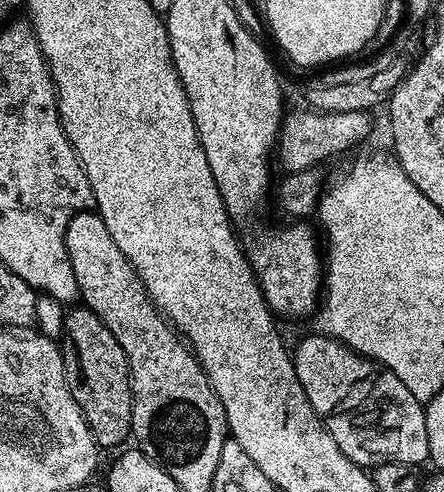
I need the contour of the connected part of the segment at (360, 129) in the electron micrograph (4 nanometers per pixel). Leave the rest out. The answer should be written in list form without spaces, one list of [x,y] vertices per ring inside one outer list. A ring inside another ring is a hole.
[[[302,110],[303,112],[288,111],[283,118],[283,125],[279,128],[279,138],[277,141],[277,164],[284,169],[284,173],[306,172],[314,169],[315,164],[322,160],[327,160],[330,156],[337,156],[341,152],[347,151],[354,144],[365,139],[371,132],[370,115],[367,112],[317,112],[314,110]]]

